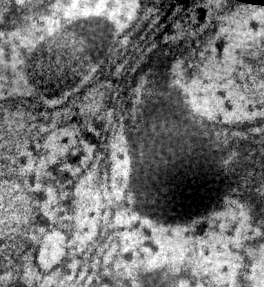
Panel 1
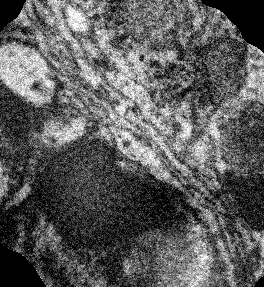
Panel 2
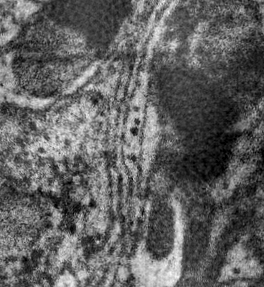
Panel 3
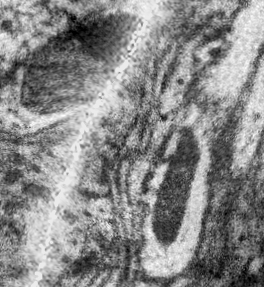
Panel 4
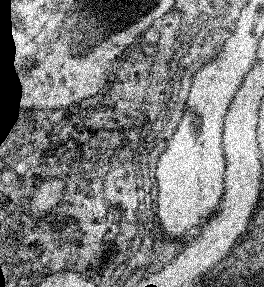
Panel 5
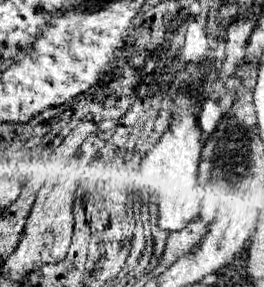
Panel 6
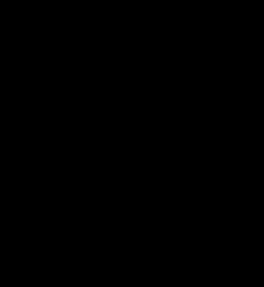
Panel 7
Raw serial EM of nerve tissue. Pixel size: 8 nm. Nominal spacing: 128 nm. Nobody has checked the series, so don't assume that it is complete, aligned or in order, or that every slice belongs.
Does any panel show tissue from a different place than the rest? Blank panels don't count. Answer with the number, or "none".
none

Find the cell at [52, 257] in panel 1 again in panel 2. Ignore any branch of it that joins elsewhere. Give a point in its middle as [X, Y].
[77, 21]

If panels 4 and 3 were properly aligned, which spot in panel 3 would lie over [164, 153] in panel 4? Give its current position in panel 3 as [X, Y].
[150, 139]

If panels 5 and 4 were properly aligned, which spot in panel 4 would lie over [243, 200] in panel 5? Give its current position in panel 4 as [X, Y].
[222, 230]

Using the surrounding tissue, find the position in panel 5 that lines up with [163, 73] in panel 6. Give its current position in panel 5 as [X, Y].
[190, 73]

